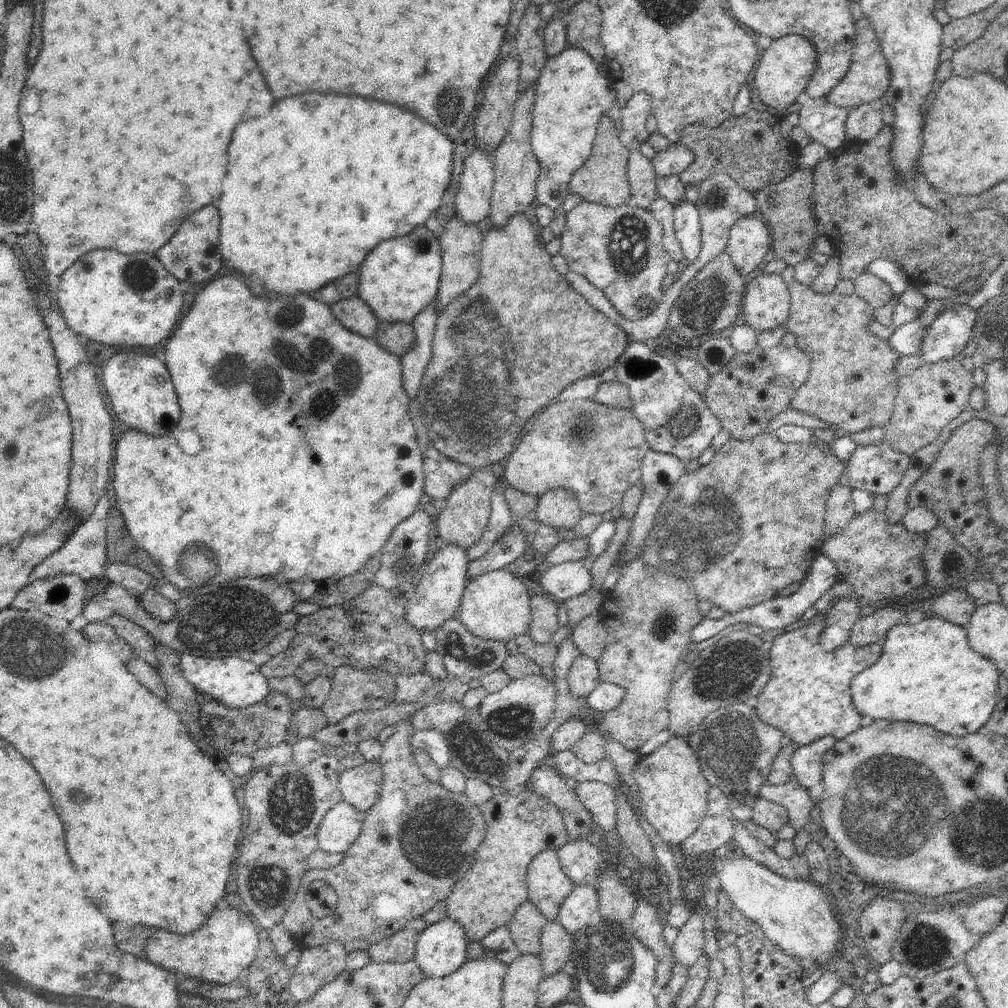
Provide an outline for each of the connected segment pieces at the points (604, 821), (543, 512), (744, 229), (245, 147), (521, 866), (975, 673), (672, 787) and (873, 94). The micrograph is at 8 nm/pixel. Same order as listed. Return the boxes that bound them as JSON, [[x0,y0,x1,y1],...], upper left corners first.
[[573,781,617,833],[533,489,582,531],[725,214,771,277],[218,94,455,296],[445,789,569,943],[851,617,1001,737],[633,737,711,844],[823,17,890,110]]

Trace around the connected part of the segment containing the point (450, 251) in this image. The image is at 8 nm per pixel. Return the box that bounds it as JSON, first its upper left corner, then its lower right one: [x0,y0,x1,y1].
[435,215,484,316]

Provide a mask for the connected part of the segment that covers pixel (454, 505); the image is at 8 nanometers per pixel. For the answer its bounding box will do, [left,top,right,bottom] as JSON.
[437,466,500,550]

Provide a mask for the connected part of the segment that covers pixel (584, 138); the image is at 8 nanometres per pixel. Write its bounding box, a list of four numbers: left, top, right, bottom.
[531,46,615,210]

